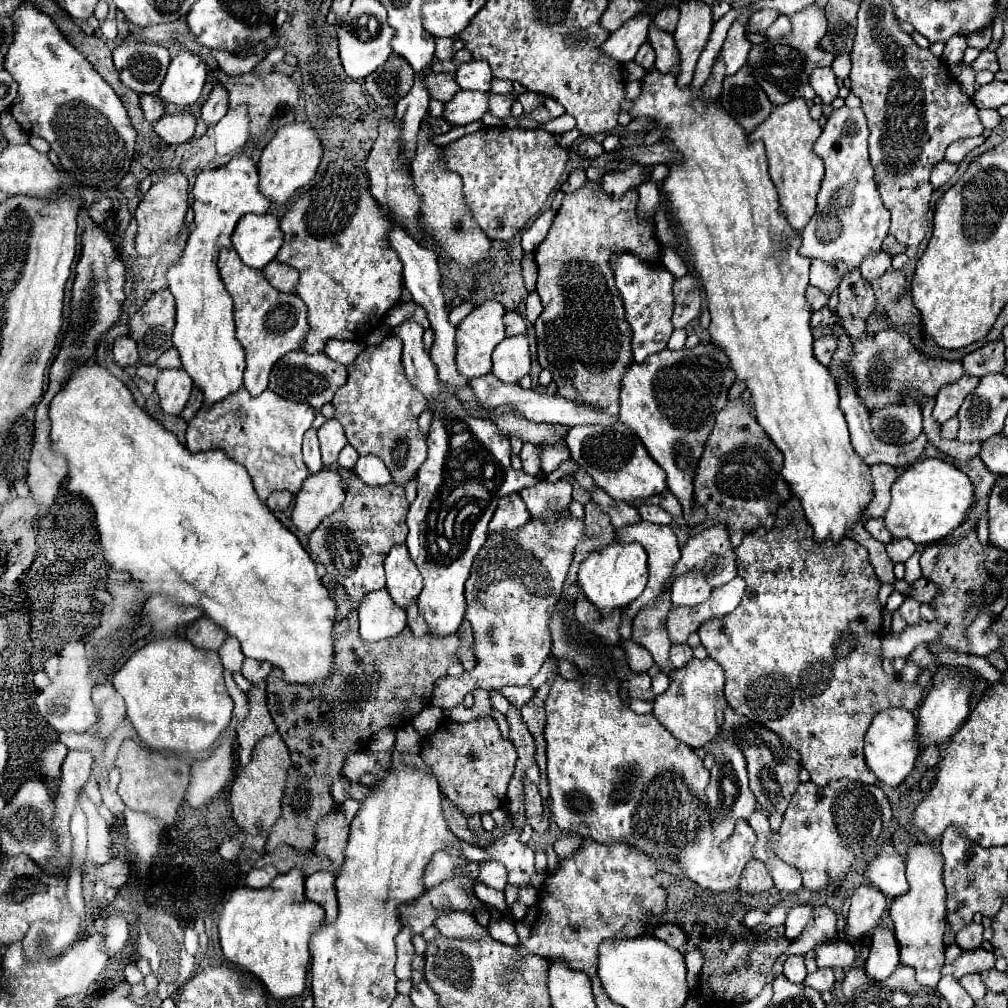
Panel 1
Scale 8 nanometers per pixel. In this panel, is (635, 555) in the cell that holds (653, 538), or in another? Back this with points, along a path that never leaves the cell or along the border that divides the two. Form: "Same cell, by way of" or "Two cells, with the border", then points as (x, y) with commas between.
Two cells, with the border (615, 540), (623, 541), (624, 543), (639, 542), (647, 553), (648, 580), (645, 592), (623, 609)

